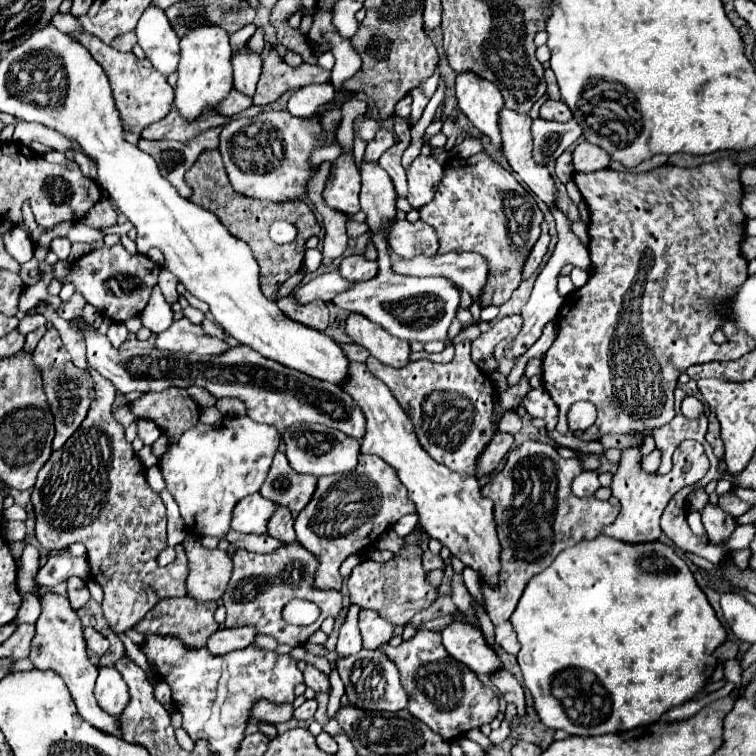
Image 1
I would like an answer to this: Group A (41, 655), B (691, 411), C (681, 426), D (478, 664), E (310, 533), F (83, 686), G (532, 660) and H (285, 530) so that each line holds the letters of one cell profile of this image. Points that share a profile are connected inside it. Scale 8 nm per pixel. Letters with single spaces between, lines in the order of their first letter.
A F
B
C
D
E
G
H

